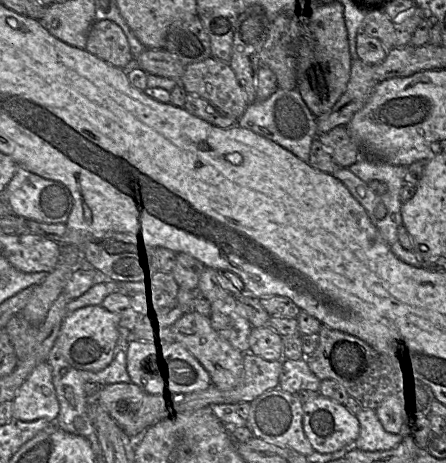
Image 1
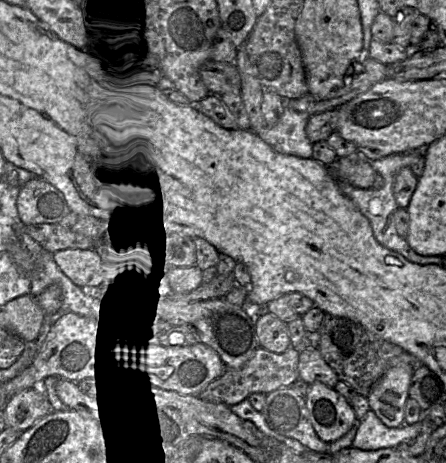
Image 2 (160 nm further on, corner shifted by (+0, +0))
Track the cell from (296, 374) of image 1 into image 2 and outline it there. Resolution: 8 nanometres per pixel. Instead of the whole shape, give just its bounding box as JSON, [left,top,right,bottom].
[298,348,339,388]

